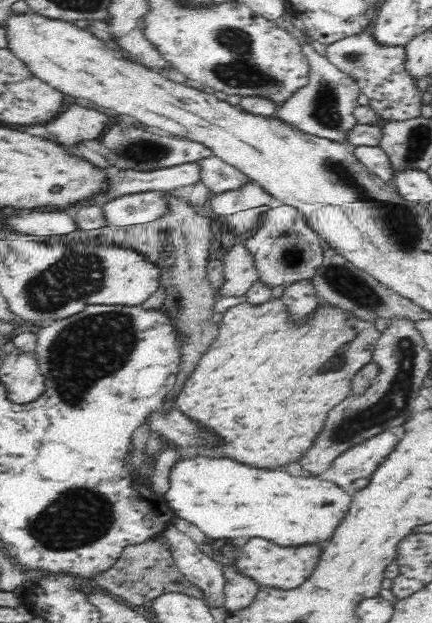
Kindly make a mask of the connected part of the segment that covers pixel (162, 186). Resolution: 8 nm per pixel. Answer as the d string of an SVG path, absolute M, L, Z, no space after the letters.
M198 162L153 171L112 170L108 175L110 187L105 193L93 197L93 201L89 205L102 206L115 198L132 193L169 192L180 187L194 185L200 181L200 173L201 166Z

